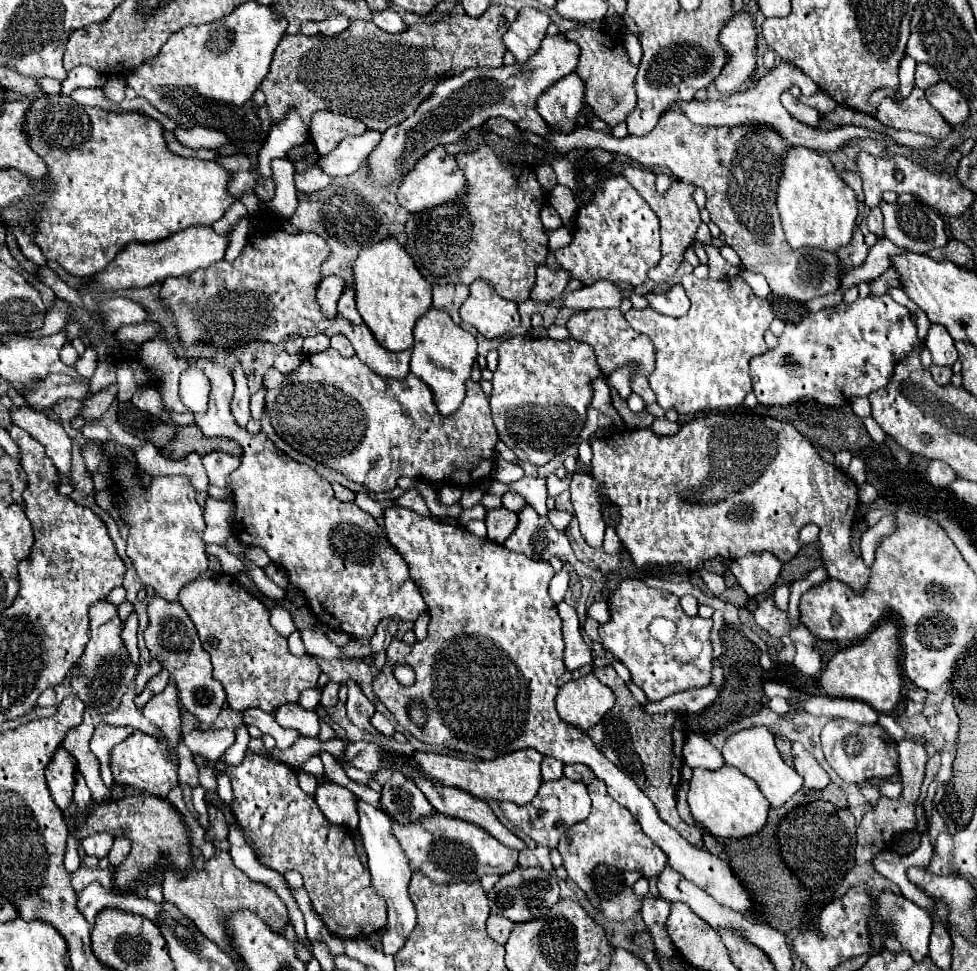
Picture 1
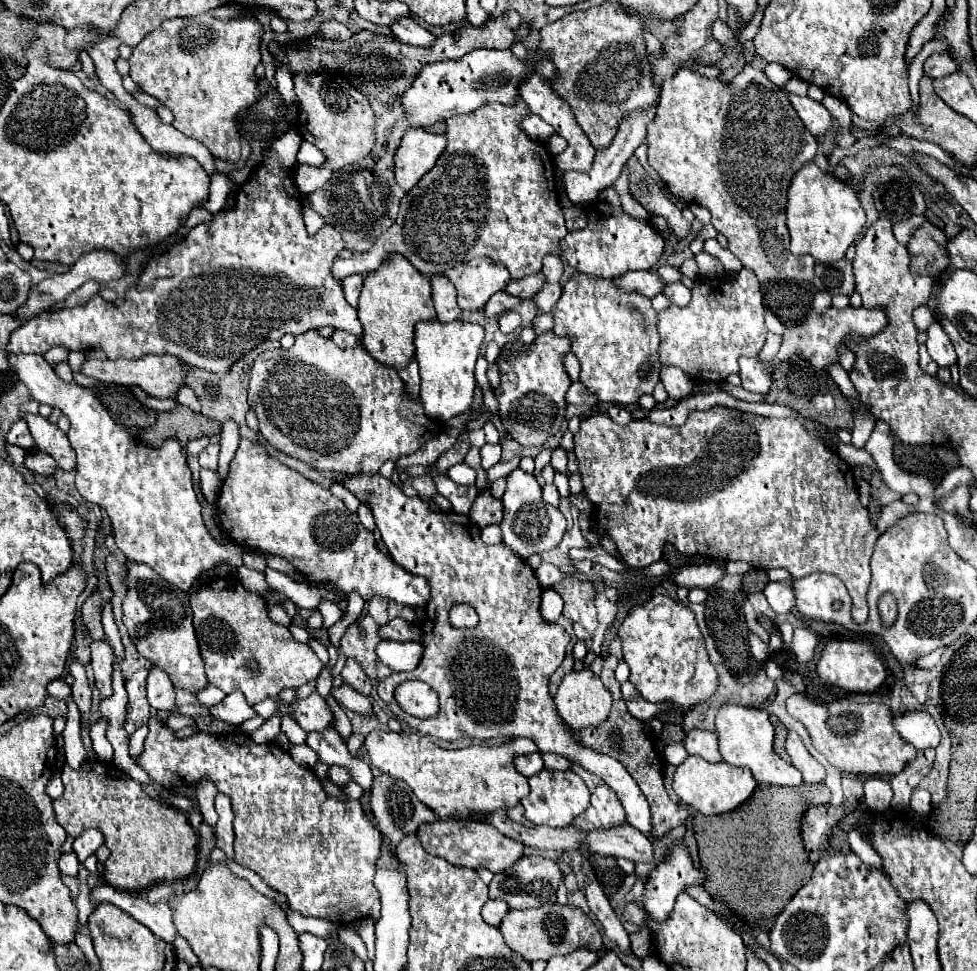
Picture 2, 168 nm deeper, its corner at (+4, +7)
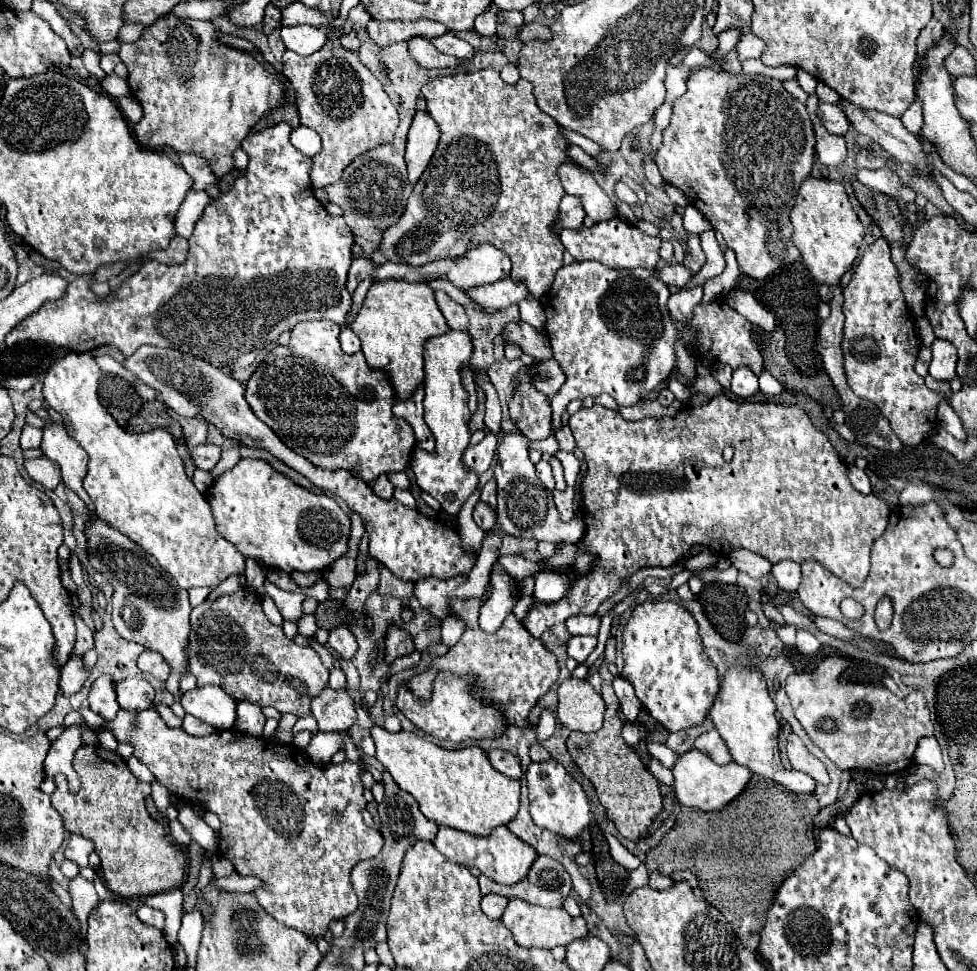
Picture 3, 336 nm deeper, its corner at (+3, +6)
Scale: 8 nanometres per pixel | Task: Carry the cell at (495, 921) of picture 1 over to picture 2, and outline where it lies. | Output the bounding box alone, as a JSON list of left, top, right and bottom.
[482,901,508,927]

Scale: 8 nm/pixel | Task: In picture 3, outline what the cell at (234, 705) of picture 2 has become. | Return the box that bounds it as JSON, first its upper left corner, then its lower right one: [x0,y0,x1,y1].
[181,686,235,730]

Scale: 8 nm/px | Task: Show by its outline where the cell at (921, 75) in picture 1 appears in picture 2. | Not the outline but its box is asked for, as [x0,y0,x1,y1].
[924,53,958,79]

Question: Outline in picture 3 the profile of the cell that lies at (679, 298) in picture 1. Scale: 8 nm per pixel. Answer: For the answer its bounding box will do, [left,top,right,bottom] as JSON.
[667,286,703,324]

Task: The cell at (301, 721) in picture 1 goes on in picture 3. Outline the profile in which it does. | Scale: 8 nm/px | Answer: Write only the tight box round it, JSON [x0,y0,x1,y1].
[313,688,355,732]

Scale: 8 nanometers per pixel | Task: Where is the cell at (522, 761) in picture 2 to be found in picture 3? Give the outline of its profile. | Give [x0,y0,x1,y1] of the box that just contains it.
[487,750,523,780]

